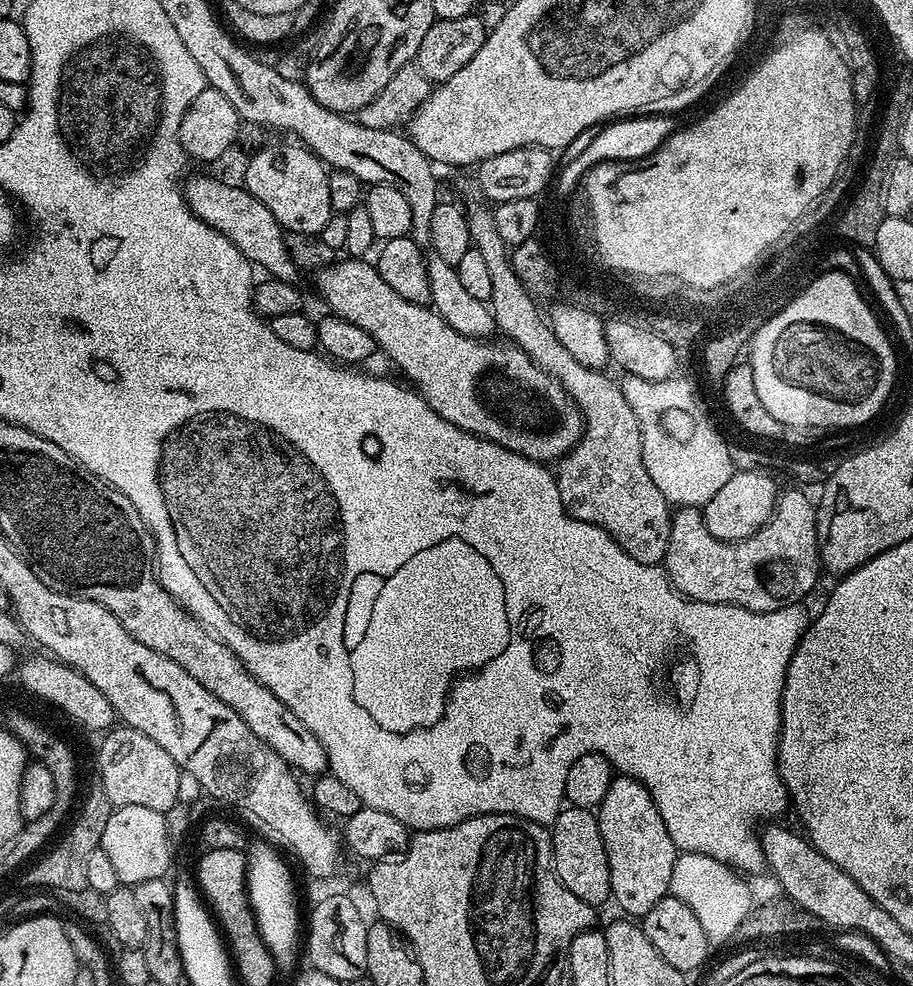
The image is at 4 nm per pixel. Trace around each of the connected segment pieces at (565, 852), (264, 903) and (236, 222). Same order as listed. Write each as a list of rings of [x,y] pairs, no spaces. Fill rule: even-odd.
[[[565,806],[557,814],[556,821],[550,825],[550,835],[556,877],[566,886],[566,890],[593,906],[609,903],[612,895],[610,866],[597,813],[586,808]]]
[[[256,838],[247,845],[246,855],[248,858],[248,896],[252,900],[252,909],[256,912],[256,925],[260,927],[260,933],[272,957],[281,969],[292,968],[296,964],[296,935],[302,932],[302,916],[296,909],[296,888],[292,885],[292,872],[284,865],[285,857],[273,845],[263,838]]]
[[[189,175],[183,181],[184,200],[190,210],[200,220],[206,222],[214,230],[221,232],[238,250],[252,263],[253,266],[265,268],[267,275],[274,280],[281,280],[287,284],[296,284],[302,276],[287,249],[286,229],[280,225],[278,218],[254,198],[248,189],[239,183],[227,184],[224,180],[215,180],[212,176]]]

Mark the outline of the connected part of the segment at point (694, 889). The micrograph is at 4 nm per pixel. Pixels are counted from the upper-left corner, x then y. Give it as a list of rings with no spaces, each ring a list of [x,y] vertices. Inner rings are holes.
[[[680,852],[674,862],[671,895],[678,897],[702,922],[709,945],[724,944],[735,937],[738,926],[754,907],[752,892],[743,875],[728,864],[718,862],[706,854]]]

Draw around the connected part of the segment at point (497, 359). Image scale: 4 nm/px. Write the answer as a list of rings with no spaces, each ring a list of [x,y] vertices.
[[[364,258],[337,259],[317,271],[314,278],[321,298],[328,303],[327,311],[366,330],[375,340],[377,349],[381,353],[384,351],[413,380],[415,391],[438,415],[446,418],[446,422],[474,434],[479,440],[489,440],[514,454],[541,462],[559,461],[582,438],[584,416],[580,408],[566,389],[549,372],[537,366],[517,344],[497,338],[475,340],[458,334],[458,330],[446,326],[444,319],[431,307],[406,302],[406,298],[394,294],[394,290],[386,286],[382,274],[378,274],[375,263]]]

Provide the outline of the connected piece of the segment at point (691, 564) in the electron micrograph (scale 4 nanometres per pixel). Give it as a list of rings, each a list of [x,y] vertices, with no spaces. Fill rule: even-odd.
[[[794,490],[798,492],[779,493],[776,501],[776,508],[772,512],[772,517],[763,524],[750,538],[745,540],[719,540],[714,538],[714,534],[710,534],[710,530],[706,530],[704,525],[704,514],[700,508],[680,508],[672,517],[672,525],[670,526],[670,546],[666,550],[662,561],[662,567],[668,574],[668,581],[676,587],[676,591],[682,596],[687,596],[689,600],[697,600],[698,602],[710,602],[711,604],[733,604],[739,608],[749,608],[755,612],[769,612],[770,610],[778,610],[782,606],[790,606],[791,604],[801,603],[812,592],[812,587],[816,584],[816,579],[822,576],[822,565],[820,563],[820,551],[818,550],[818,534],[816,533],[816,510],[817,505],[807,496],[809,494],[804,490]]]

